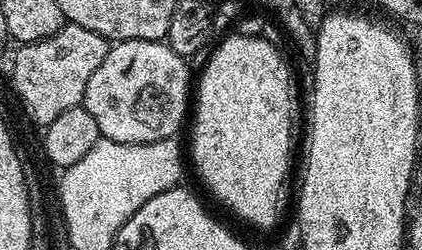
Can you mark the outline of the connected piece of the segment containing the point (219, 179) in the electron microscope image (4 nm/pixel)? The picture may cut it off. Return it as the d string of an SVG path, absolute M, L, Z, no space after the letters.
M232 33L228 39L223 39L219 43L219 48L211 55L211 60L207 63L207 68L203 71L203 76L198 76L197 91L199 87L199 100L193 103L193 119L195 124L191 127L191 151L189 147L189 159L195 162L195 171L203 178L203 183L236 215L239 219L244 219L247 223L252 223L255 227L267 231L270 227L275 227L279 223L279 214L283 207L279 204L279 198L283 195L283 182L287 179L287 170L291 167L291 71L287 68L287 63L283 60L280 48L274 43L262 38L262 36L245 36Z

